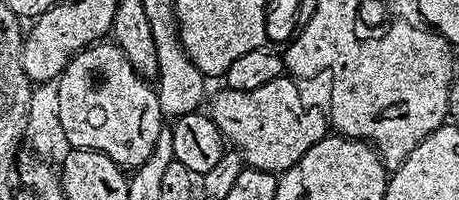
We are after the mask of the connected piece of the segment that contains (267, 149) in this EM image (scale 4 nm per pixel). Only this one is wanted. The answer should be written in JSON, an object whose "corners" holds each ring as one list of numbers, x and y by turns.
{"corners":[[283,75,272,79,272,83,264,83,264,87,255,87,252,91,236,91,222,87,219,88,219,93,209,94,208,116,216,123,216,127,227,142,241,153,243,162,249,168,281,175,285,169,292,167,302,158,304,151,308,151,308,147,316,147,320,139,328,136,327,114,323,110,321,113,318,109,306,110,298,85,299,82,295,78]]}

